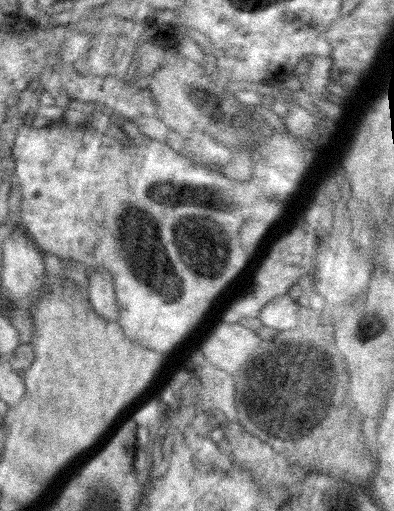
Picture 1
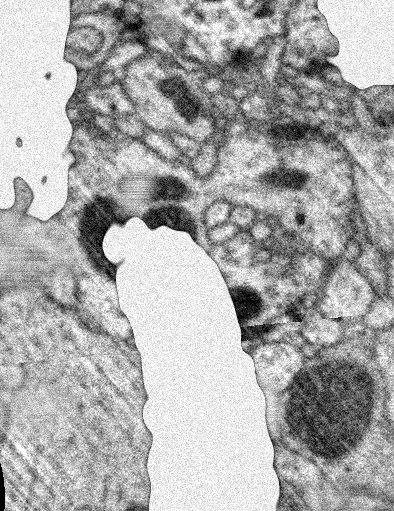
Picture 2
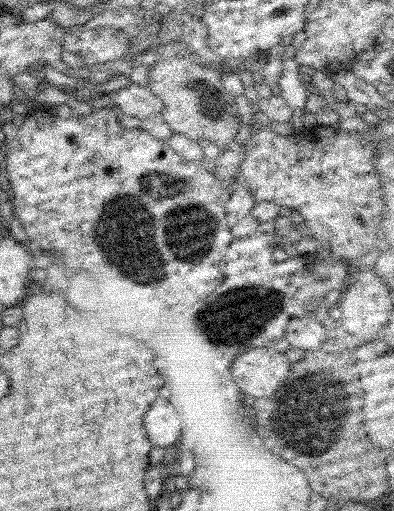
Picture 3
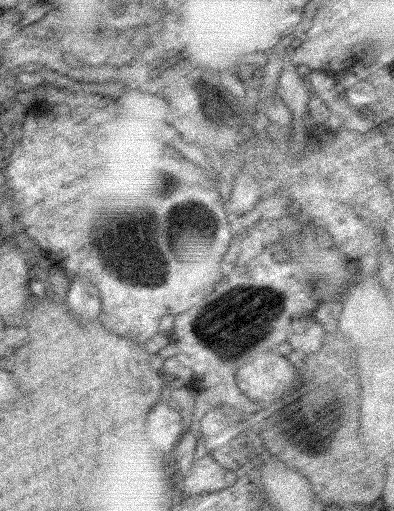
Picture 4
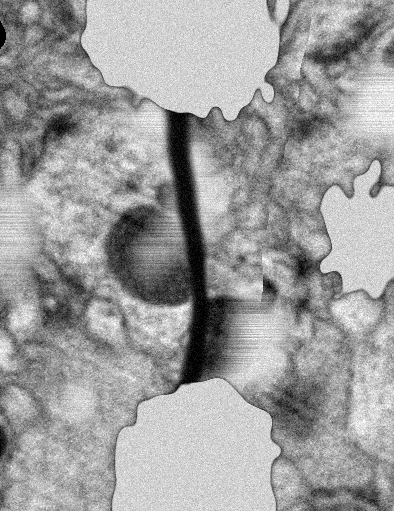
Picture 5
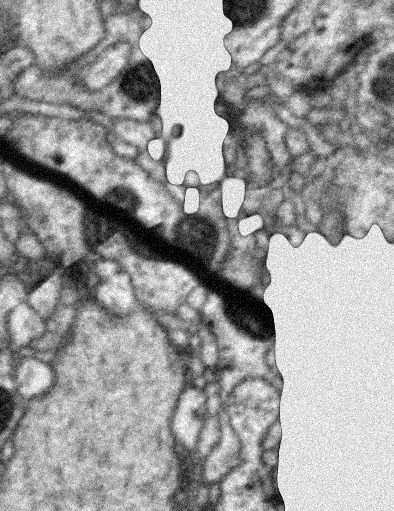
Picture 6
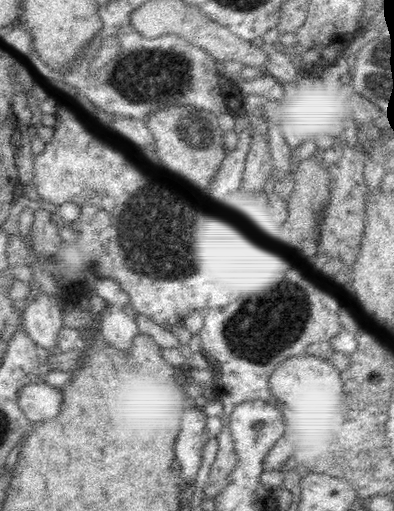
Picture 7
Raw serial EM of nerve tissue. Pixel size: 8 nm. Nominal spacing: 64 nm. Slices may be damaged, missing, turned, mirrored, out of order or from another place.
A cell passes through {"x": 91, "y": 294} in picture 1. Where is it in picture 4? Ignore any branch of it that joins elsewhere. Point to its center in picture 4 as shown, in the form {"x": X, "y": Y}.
{"x": 83, "y": 298}

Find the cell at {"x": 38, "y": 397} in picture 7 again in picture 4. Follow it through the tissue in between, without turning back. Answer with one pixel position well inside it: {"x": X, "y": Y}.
{"x": 0, "y": 387}

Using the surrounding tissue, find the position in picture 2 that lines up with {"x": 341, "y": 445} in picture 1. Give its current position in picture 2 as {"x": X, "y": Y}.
{"x": 382, "y": 459}

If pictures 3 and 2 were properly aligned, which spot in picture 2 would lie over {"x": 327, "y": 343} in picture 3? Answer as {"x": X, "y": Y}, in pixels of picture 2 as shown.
{"x": 347, "y": 341}

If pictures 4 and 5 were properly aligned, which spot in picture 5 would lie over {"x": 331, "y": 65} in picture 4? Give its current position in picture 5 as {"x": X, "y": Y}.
{"x": 322, "y": 50}

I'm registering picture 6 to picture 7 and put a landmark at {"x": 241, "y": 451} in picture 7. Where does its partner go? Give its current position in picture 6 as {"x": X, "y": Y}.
{"x": 240, "y": 433}

